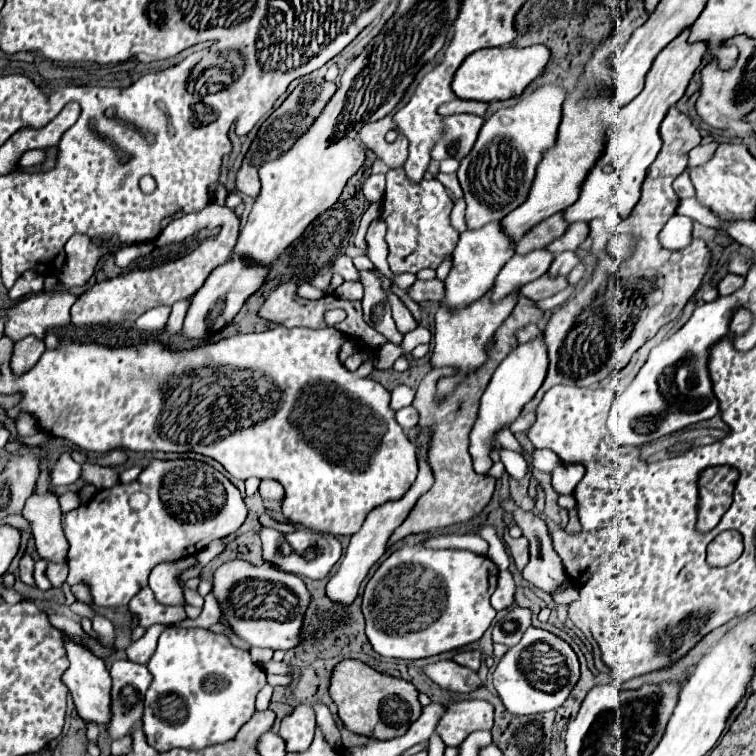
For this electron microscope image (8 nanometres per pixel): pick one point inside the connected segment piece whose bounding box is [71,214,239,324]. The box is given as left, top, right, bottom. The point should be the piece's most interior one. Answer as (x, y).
(130, 294)

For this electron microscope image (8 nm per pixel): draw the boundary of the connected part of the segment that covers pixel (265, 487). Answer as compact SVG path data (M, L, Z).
M263 480L259 492L263 500L279 500L279 496L283 496L283 486L275 480Z

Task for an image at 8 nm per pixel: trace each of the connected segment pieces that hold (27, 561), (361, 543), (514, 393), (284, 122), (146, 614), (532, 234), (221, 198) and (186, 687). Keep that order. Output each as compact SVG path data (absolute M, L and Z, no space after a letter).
M25 554L19 560L19 578L21 578L21 582L23 580L31 580L31 582L25 582L27 586L35 586L35 582L33 582L34 563L33 558L29 554Z
M425 448L417 450L417 458L419 458L419 474L415 478L415 484L411 484L411 488L407 490L407 494L401 498L401 500L395 500L391 504L383 504L379 508L375 508L375 512L371 512L363 524L363 528L351 538L349 546L347 546L347 552L345 552L345 558L339 566L339 570L331 576L331 580L327 582L327 596L329 600L333 600L335 604L343 604L343 606L349 606L357 594L359 594L359 586L363 582L363 578L367 576L367 572L371 570L371 566L383 556L385 552L385 544L389 540L389 536L393 534L393 530L407 518L407 512L413 508L413 504L417 502L417 498L429 490L429 486L433 484L433 476L431 476L431 470L427 468L427 458L423 456Z
M537 336L533 340L529 340L527 344L519 344L517 348L513 348L507 358L497 366L485 394L481 396L481 408L479 408L479 420L475 422L475 428L471 430L471 458L473 458L473 470L477 474L485 474L491 468L491 458L489 458L489 444L495 438L497 430L501 430L503 426L509 426L519 412L523 410L523 406L535 396L535 392L541 388L545 374L547 374L547 344L543 340L543 336Z
M299 78L299 84L295 86L295 90L285 98L285 102L271 112L271 116L259 126L259 132L255 136L255 140L251 142L249 146L249 152L245 154L243 158L243 164L237 172L237 178L235 178L235 190L237 192L243 192L251 198L257 198L259 190L261 190L261 182L259 182L259 176L257 176L257 170L263 162L267 160L273 160L273 158L279 158L283 152L287 152L287 148L291 148L291 144L295 144L295 140L301 136L301 128L307 128L305 124L305 118L313 118L313 116L319 116L319 112L325 108L329 96L333 96L335 92L335 84L333 82L327 82L327 80L319 80L319 78Z
M143 588L135 600L129 604L131 616L139 620L143 628L149 628L153 624L175 624L185 620L185 608L183 606L165 606L159 604L150 588Z
M563 212L553 214L545 218L543 222L535 224L527 234L523 234L517 240L517 254L525 254L537 248L545 248L551 240L563 236L563 232L569 228L569 222L563 218Z
M211 184L211 188L209 188L211 202L215 202L219 206L225 206L225 200L227 200L229 194L231 194L231 190L227 190L225 186L219 186L219 184Z
M165 628L147 668L153 680L145 694L141 720L147 744L157 752L167 752L171 748L201 750L235 738L239 728L253 716L255 696L267 684L265 670L251 660L249 652L235 648L225 634L215 634L205 628Z

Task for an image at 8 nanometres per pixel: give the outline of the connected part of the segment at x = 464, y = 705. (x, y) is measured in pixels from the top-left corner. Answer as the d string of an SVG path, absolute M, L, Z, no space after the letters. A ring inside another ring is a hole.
M461 700L445 706L445 714L439 718L435 732L447 746L459 746L475 730L491 730L493 726L493 706L485 700Z

